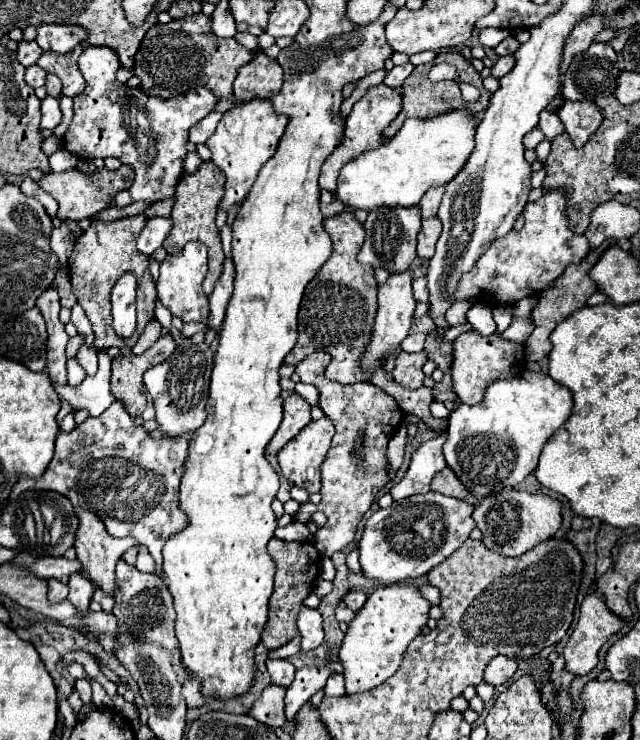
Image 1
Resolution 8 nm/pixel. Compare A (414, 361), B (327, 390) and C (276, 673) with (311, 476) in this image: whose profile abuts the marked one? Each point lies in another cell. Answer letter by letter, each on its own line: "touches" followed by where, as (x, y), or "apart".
A: apart
B: touches (327, 451)
C: apart

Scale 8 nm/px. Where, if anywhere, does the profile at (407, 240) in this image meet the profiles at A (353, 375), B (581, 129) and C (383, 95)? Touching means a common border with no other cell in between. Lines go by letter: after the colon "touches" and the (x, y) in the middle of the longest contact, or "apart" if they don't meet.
A: touches (360, 248)
B: apart
C: apart

